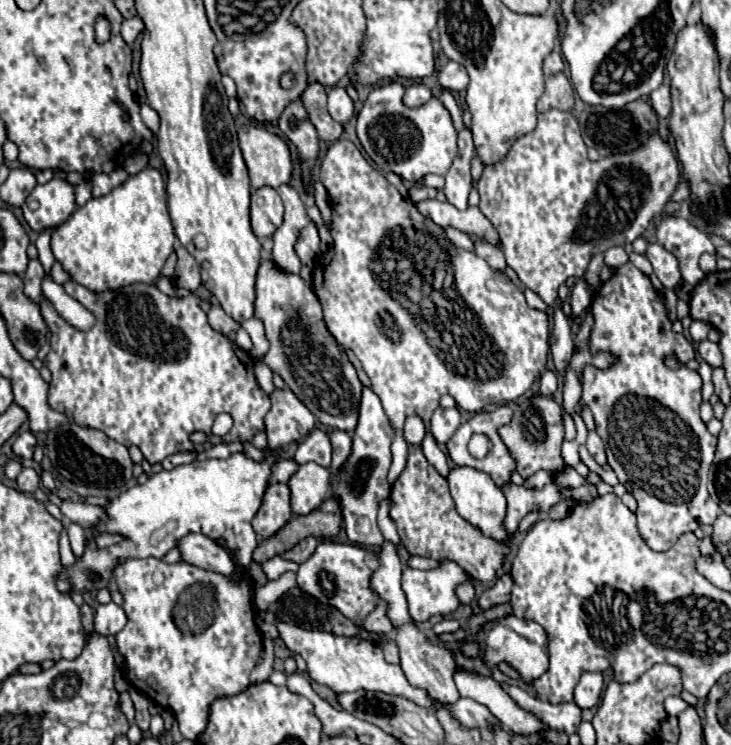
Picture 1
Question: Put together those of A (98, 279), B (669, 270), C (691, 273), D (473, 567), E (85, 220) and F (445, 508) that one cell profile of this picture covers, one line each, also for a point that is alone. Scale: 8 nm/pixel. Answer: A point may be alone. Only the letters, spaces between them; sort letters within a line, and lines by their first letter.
A E
B
C
D F

